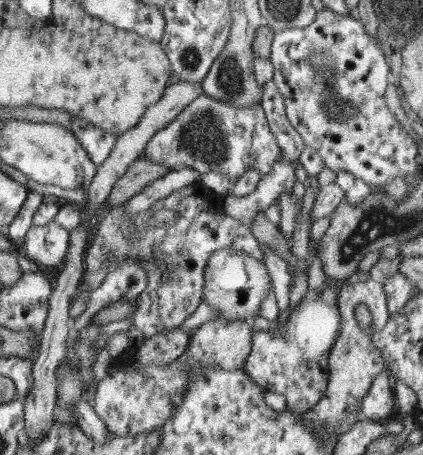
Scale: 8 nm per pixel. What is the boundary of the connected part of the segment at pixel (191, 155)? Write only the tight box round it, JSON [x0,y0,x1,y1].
[142,93,282,181]

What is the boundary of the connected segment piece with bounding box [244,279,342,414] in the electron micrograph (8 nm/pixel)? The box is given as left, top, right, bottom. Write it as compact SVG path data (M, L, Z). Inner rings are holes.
M327 280L320 290L309 287L304 300L290 312L283 327L271 327L260 330L253 336L253 348L245 364L245 372L256 384L267 388L268 392L282 394L286 398L287 408L294 413L306 413L318 404L324 396L324 388L320 388L320 380L329 380L322 368L316 370L314 360L323 354L330 353L336 336L342 329L342 318L339 310L339 283ZM298 350L304 360L308 360L308 372L298 374Z

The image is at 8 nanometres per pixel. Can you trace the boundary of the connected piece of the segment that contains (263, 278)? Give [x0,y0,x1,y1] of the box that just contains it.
[204,247,273,321]

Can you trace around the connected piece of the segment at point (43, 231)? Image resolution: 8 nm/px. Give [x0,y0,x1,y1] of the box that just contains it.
[23,220,70,266]

